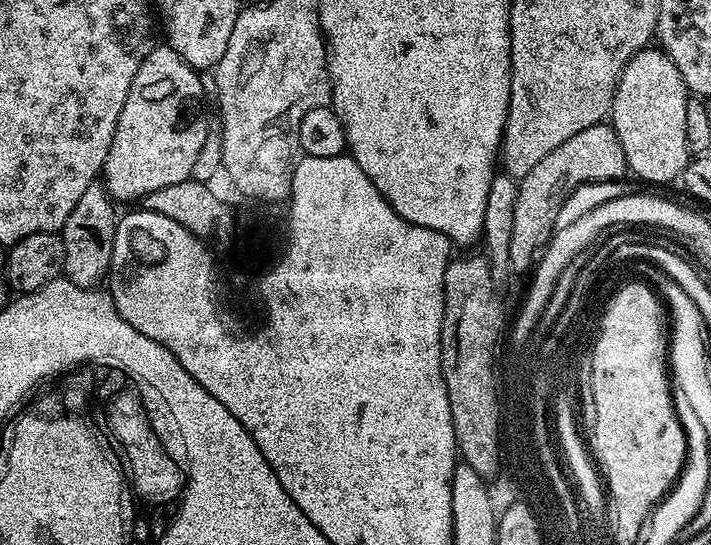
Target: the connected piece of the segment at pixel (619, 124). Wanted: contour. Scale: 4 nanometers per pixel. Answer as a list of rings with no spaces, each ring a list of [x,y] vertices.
[[[649,46],[626,62],[612,99],[610,123],[618,134],[618,142],[622,142],[627,171],[633,177],[642,174],[642,170],[662,170],[662,166],[670,166],[670,150],[674,150],[674,94],[690,98],[678,66],[674,66],[663,48]]]

